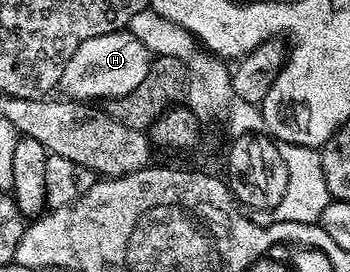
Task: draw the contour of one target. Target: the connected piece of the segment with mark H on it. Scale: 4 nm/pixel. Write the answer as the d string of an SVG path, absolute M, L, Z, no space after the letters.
M130 31L98 34L98 38L86 38L86 42L74 50L74 58L70 58L62 70L58 88L65 97L81 102L119 100L142 86L142 78L146 78L153 59L153 53L142 46L142 42L138 42L138 38L134 38Z

